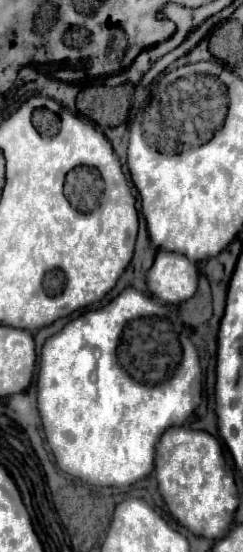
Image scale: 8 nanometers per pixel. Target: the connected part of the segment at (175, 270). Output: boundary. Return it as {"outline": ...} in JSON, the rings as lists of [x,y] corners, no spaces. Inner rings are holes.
{"outline":[[[160,250],[146,282],[158,300],[180,304],[194,296],[198,284],[198,268],[182,254]]]}

